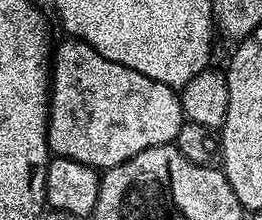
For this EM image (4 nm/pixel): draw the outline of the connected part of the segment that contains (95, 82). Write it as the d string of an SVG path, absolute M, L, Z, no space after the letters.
M65 40L61 47L54 49L51 54L51 81L49 83L49 149L56 157L79 160L79 164L87 164L104 172L111 166L118 166L131 156L139 156L147 148L156 146L168 146L176 143L177 133L182 122L185 121L185 113L181 110L181 96L174 87L167 84L159 84L159 80L151 80L151 76L143 76L143 72L135 72L135 68L123 68L123 64L115 64L115 60L107 60L91 48L91 44L80 40Z

